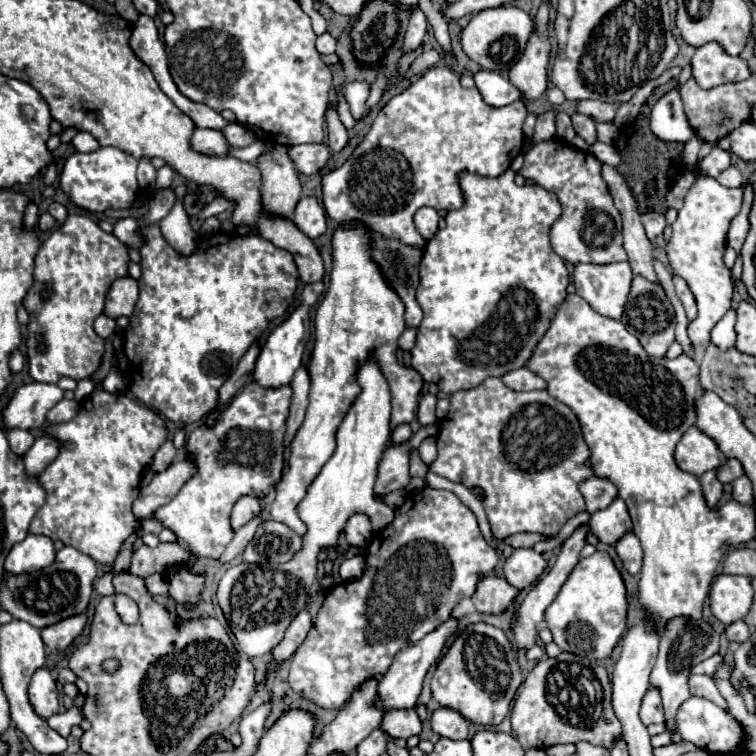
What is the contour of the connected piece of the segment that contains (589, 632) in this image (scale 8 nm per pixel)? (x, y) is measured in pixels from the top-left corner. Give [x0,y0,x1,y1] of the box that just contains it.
[546,552,626,660]

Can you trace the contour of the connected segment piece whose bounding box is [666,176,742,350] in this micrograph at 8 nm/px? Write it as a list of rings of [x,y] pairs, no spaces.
[[[698,176],[684,198],[684,206],[678,212],[676,222],[672,224],[672,238],[666,244],[668,260],[674,274],[688,282],[688,288],[692,290],[698,304],[698,316],[688,324],[688,336],[694,350],[702,350],[710,344],[708,332],[730,310],[734,284],[722,256],[726,250],[730,222],[740,212],[740,208],[742,188],[726,188],[716,178]]]

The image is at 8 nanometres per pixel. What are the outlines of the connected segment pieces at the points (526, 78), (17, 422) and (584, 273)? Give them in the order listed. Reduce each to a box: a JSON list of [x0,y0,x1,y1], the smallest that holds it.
[[510,6,550,100],[2,382,64,430],[574,262,632,320]]

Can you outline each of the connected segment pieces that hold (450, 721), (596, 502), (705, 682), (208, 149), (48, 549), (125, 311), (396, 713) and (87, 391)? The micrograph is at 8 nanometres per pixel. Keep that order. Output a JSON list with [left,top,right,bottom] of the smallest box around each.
[[432,708,468,740],[580,476,618,514],[688,674,729,711],[192,128,232,156],[4,534,56,576],[104,276,138,318],[382,708,422,738],[74,378,95,403]]

